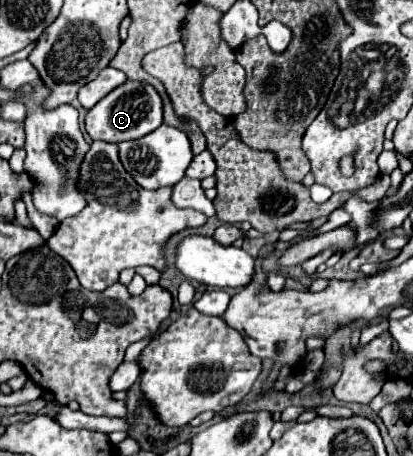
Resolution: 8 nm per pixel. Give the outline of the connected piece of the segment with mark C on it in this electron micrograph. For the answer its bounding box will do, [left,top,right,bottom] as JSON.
[85,81,163,143]

